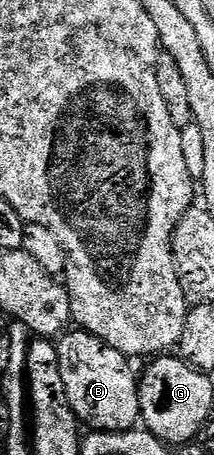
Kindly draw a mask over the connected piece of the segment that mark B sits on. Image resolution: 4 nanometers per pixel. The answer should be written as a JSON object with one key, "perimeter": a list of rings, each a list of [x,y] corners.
{"perimeter":[[[70,329],[57,340],[58,356],[60,357],[60,377],[64,377],[64,393],[68,393],[68,405],[76,413],[79,424],[90,426],[94,431],[133,431],[139,426],[140,393],[138,392],[139,376],[134,375],[131,360],[120,349],[112,349],[100,337],[81,329]]]}

